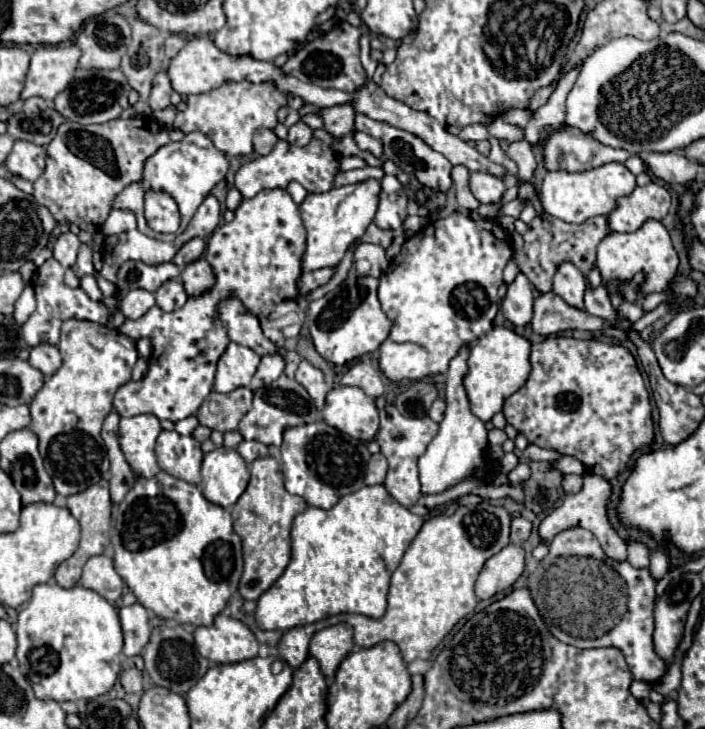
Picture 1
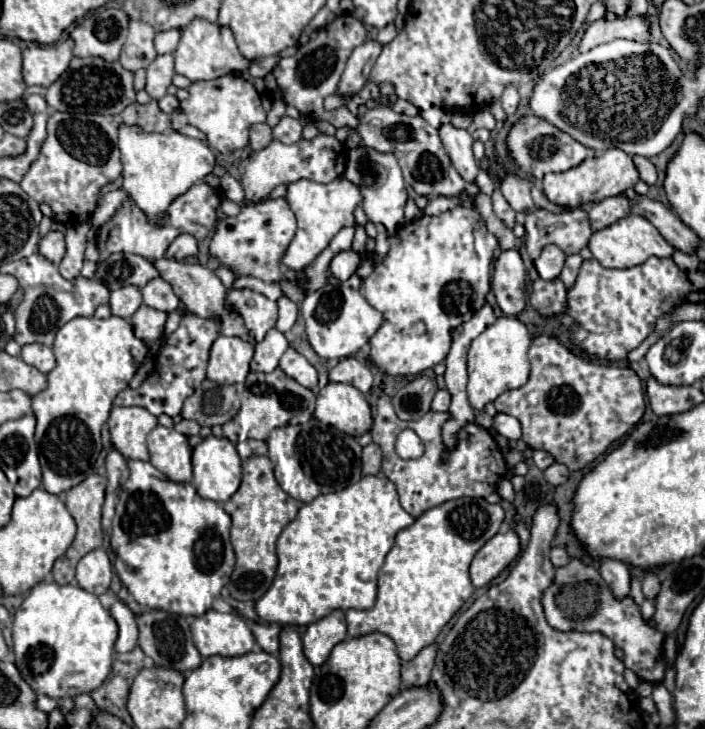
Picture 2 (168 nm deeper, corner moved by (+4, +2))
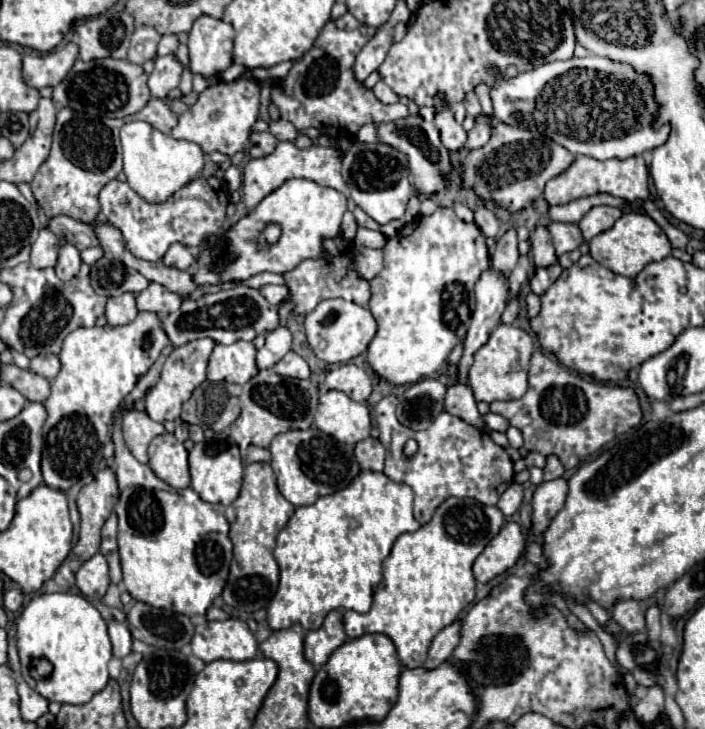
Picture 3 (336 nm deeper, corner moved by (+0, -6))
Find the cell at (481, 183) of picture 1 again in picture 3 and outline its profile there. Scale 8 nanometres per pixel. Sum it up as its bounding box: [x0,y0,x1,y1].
[435,102,467,152]

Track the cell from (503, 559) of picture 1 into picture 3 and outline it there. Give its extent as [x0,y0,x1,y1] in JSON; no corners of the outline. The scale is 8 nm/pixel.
[473,522,525,582]

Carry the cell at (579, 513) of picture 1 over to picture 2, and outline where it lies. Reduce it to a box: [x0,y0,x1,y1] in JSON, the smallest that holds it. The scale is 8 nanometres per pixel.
[599,558,629,598]

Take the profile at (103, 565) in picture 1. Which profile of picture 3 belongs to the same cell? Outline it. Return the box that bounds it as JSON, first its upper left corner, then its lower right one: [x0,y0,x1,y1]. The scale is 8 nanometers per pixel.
[77,554,109,600]

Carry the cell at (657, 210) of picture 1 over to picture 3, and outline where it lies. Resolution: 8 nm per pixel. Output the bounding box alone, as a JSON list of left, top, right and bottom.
[577,206,621,242]

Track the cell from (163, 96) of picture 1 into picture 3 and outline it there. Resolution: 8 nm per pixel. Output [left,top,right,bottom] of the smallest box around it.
[149,54,183,98]

